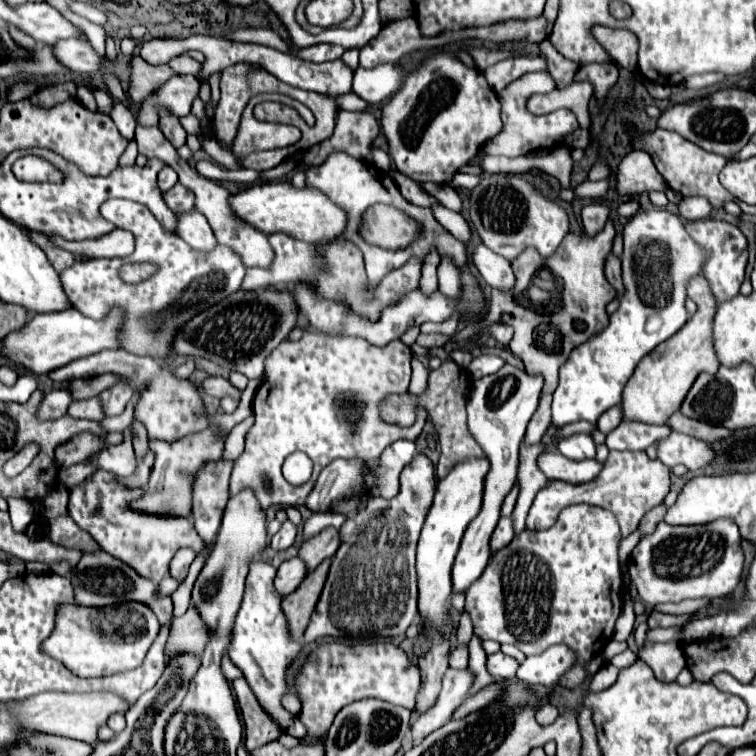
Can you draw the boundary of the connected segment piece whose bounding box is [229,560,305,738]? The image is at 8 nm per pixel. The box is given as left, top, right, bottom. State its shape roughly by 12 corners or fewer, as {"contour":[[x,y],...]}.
{"contour":[[269,562],[249,564],[229,658],[291,736],[285,668],[301,652]]}

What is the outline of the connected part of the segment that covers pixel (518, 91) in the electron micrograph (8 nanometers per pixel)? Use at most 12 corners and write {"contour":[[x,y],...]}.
{"contour":[[549,72],[513,80],[499,102],[501,134],[489,154],[523,156],[561,146],[579,128],[571,110],[535,116],[531,94],[555,90]]}

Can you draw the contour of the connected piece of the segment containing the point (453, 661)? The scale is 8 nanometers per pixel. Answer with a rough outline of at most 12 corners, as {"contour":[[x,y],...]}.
{"contour":[[465,644],[453,646],[449,654],[451,668],[467,668]]}

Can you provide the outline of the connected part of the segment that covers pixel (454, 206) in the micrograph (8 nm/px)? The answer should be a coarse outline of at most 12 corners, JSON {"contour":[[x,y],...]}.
{"contour":[[421,183],[423,189],[455,212],[464,201],[445,185]]}

